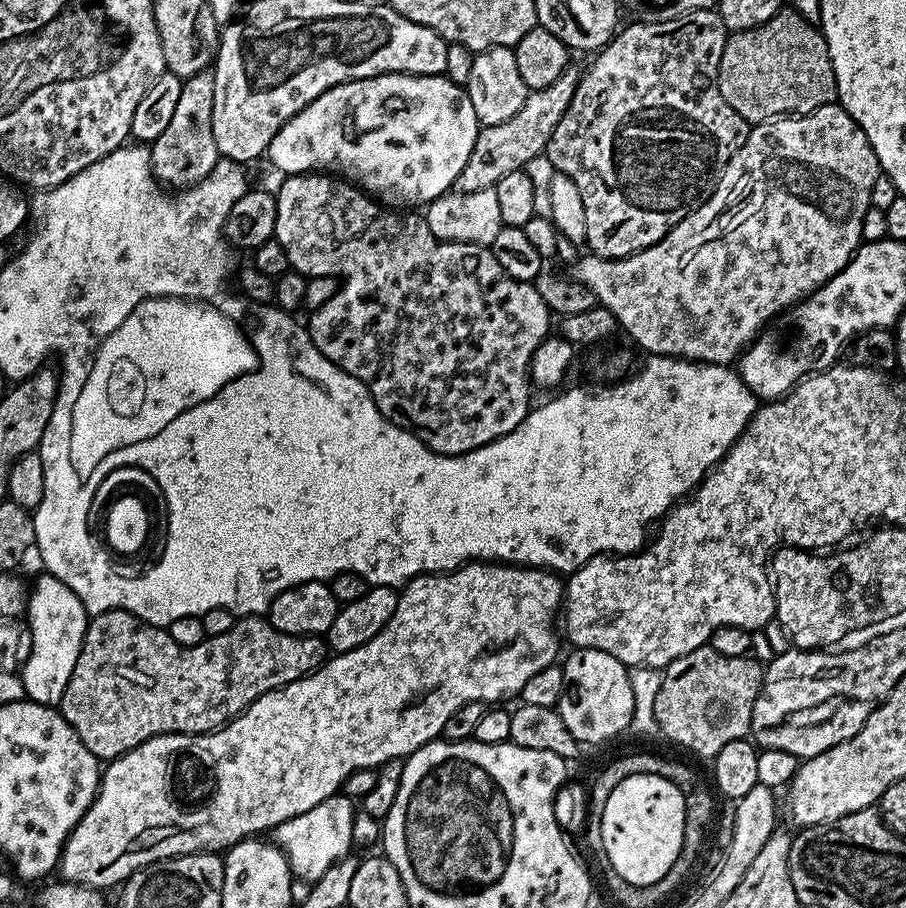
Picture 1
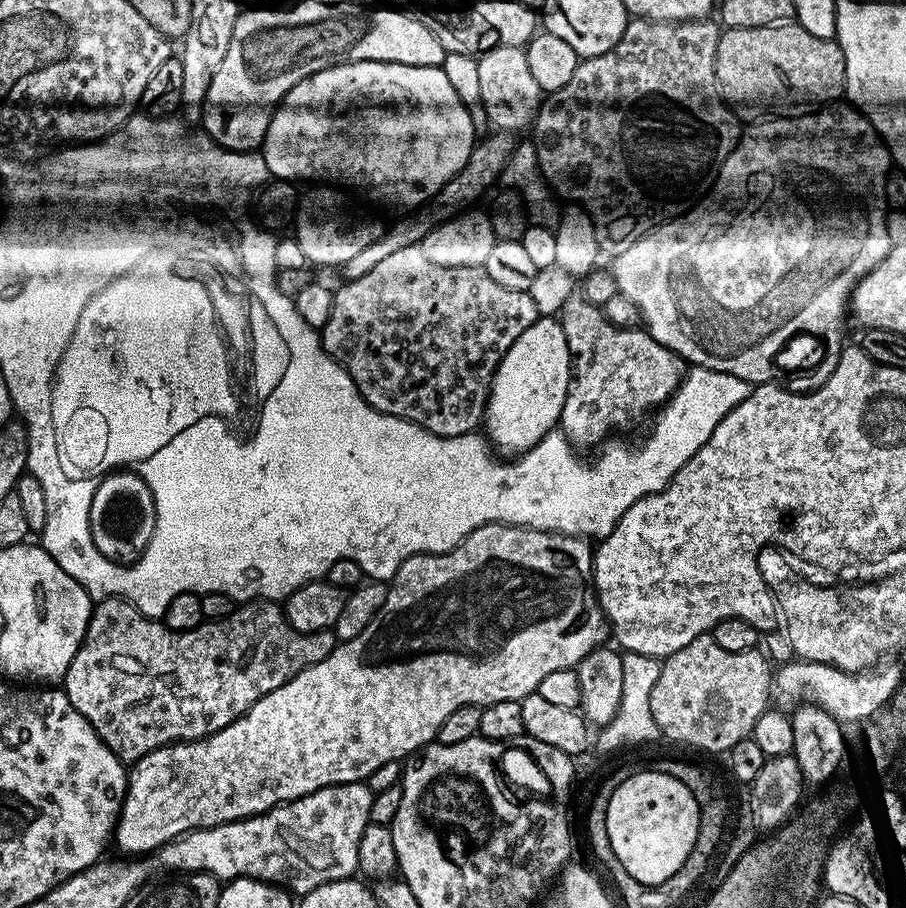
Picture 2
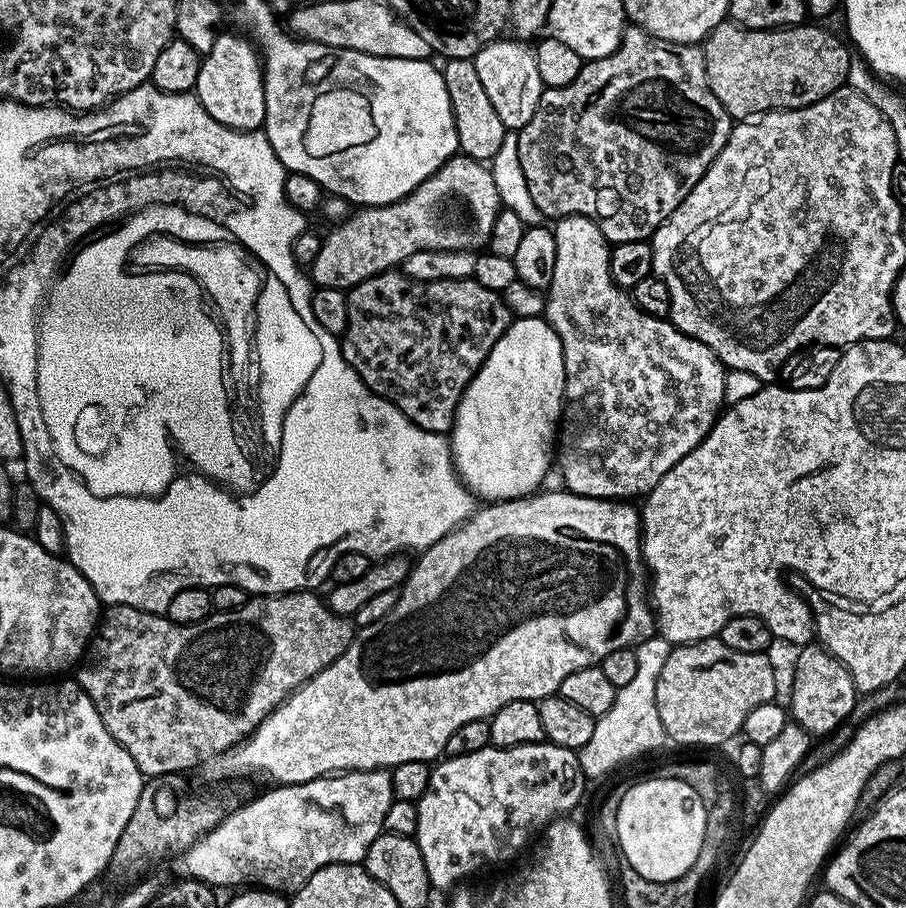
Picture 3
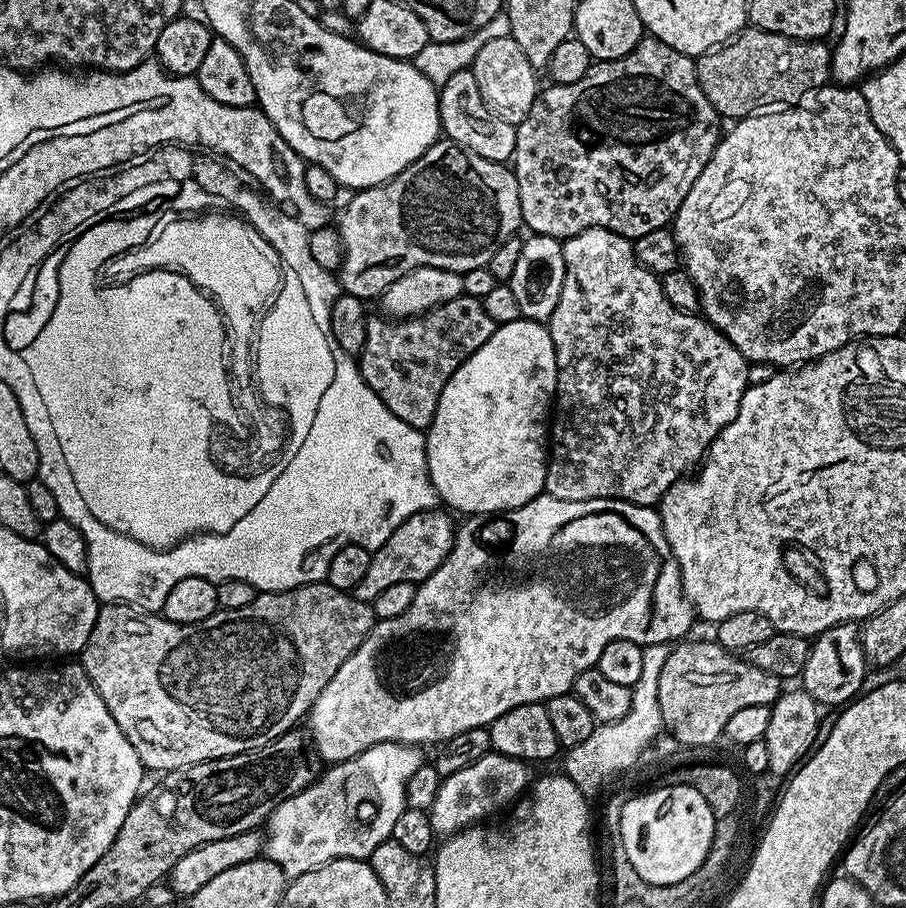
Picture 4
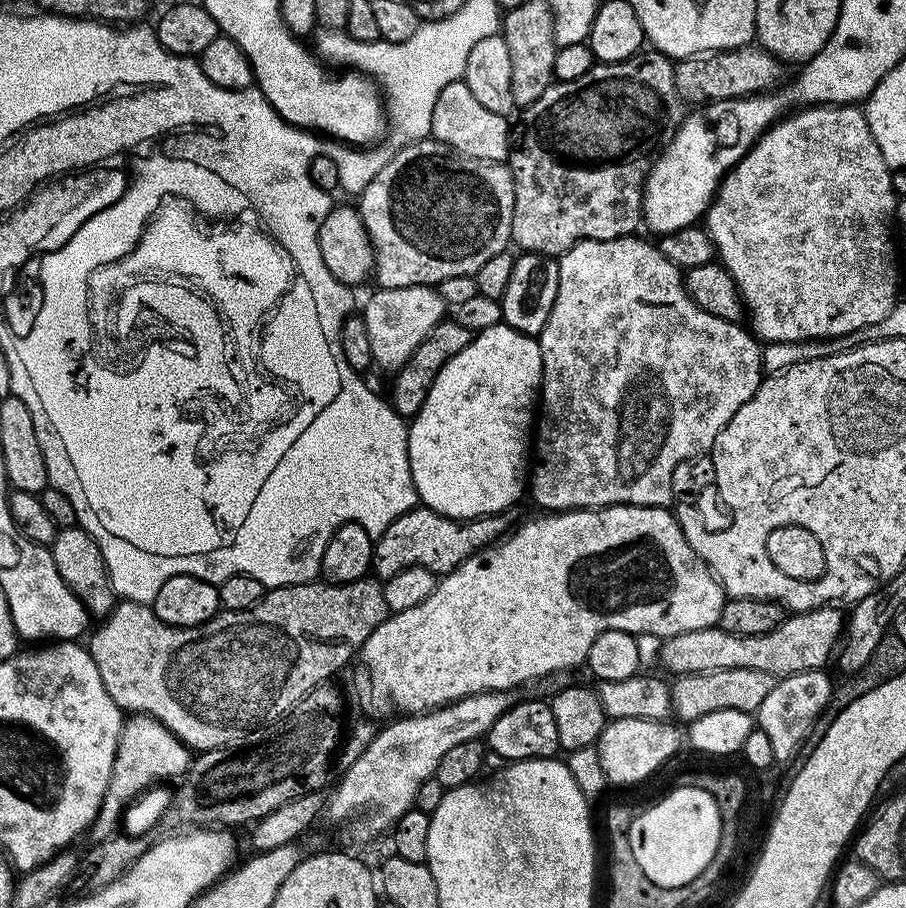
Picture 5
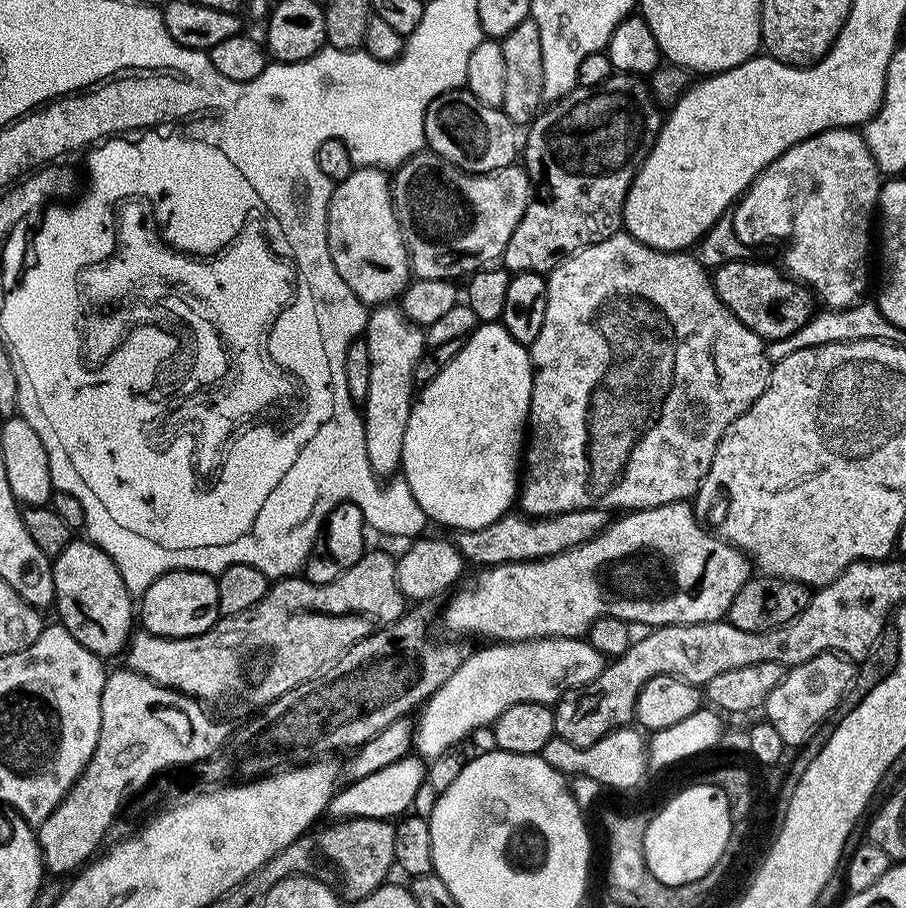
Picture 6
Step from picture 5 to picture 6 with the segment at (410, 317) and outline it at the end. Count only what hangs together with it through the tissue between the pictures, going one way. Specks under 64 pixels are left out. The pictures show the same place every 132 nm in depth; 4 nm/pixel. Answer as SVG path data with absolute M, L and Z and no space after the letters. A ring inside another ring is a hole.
M376 306L369 311L368 314L368 327L366 329L366 339L368 342L368 353L370 354L370 382L368 383L368 389L366 390L366 398L362 402L362 415L365 428L365 440L366 440L366 458L369 459L370 466L373 468L377 477L384 478L384 476L395 477L397 473L401 471L402 465L400 459L402 458L402 442L406 438L406 422L410 422L410 414L412 413L412 406L414 403L414 388L412 392L412 383L416 380L416 359L419 358L423 352L426 352L426 332L421 325L412 323L403 311L396 306Z

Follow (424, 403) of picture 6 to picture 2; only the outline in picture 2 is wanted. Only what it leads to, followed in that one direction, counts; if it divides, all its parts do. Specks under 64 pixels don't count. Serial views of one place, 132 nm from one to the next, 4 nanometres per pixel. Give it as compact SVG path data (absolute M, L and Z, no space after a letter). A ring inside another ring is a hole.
M541 316L534 322L534 326L530 326L530 330L522 334L522 338L518 338L518 342L514 342L514 346L510 346L510 350L506 350L498 370L492 376L492 393L488 395L488 410L484 414L483 423L483 427L488 428L487 439L501 453L509 452L504 454L512 458L519 457L542 442L542 438L546 438L559 425L571 377L572 359L560 321L551 316Z

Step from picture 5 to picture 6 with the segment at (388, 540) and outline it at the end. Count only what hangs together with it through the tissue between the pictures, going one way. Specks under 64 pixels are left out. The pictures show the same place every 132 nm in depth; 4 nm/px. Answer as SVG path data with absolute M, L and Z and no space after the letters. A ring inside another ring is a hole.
M601 507L583 508L563 512L557 516L539 518L529 518L519 511L509 510L502 518L490 522L490 526L457 531L454 543L469 565L477 564L477 569L483 570L496 568L499 564L522 564L525 560L545 560L547 556L569 552L571 548L590 542L590 538L604 531L609 523L609 513Z

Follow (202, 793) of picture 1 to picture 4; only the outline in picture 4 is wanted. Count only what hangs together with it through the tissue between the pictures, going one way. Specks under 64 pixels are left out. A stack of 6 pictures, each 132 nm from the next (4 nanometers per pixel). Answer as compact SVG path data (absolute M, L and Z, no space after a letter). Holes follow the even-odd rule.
M547 494L535 496L517 508L495 514L472 514L456 530L456 541L442 566L434 570L430 578L421 582L414 594L414 602L406 606L406 610L398 618L377 620L370 634L338 666L338 674L326 682L326 690L318 694L312 704L312 711L306 717L306 724L312 727L310 740L314 751L321 761L339 762L354 758L359 752L365 752L370 746L382 742L395 744L439 745L445 740L454 738L454 734L462 734L462 730L488 728L506 710L514 710L514 706L547 702L555 696L566 696L573 691L578 674L588 668L595 668L598 658L602 658L602 650L610 646L610 642L629 640L645 646L649 644L667 644L680 642L689 635L694 621L692 603L684 596L684 587L680 577L680 567L666 542L664 523L660 521L659 511L647 504L632 504L628 500L563 500Z

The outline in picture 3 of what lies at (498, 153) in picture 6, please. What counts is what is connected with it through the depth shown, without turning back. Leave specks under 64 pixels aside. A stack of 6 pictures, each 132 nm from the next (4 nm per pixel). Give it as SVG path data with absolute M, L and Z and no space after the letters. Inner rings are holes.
M445 59L442 64L446 94L450 94L450 106L454 114L454 126L460 143L459 151L471 160L490 162L498 150L506 131L502 118L494 111L490 98L486 94L482 81L478 78L475 59L450 60Z

